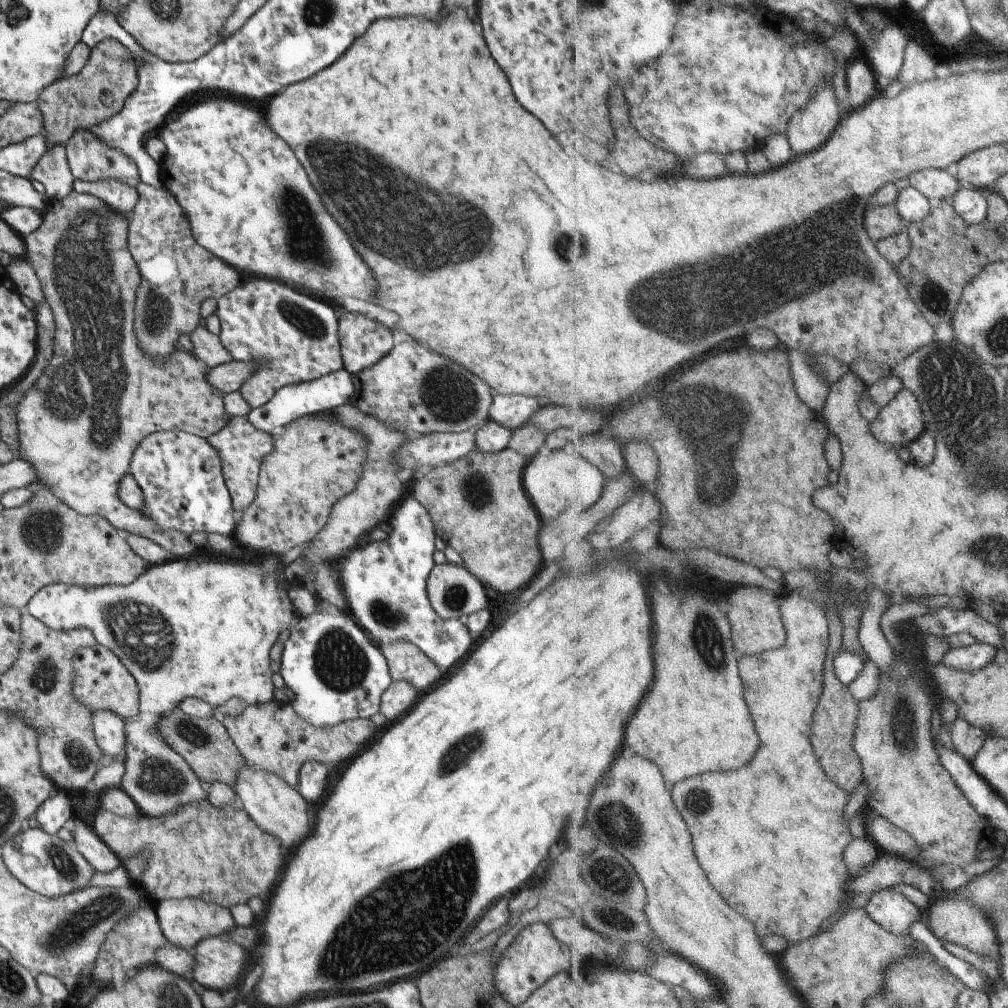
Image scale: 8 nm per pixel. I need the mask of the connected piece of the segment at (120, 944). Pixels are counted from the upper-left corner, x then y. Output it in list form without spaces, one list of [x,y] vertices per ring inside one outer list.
[[[152,906],[134,908],[130,915],[119,920],[106,934],[105,940],[96,956],[95,968],[91,972],[86,973],[86,975],[92,980],[99,980],[102,984],[99,985],[99,988],[103,988],[109,986],[107,985],[107,982],[111,980],[109,978],[109,968],[113,966],[113,962],[119,962],[125,972],[127,972],[127,968],[133,968],[133,966],[137,966],[137,972],[140,967],[155,964],[154,950],[165,942],[159,925]]]

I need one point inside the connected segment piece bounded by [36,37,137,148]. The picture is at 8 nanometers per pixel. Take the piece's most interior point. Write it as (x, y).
(96, 93)

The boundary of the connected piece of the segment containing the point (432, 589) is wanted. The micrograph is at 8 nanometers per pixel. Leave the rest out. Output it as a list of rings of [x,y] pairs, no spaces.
[[[445,563],[433,565],[426,578],[426,595],[441,620],[464,620],[469,614],[481,610],[485,606],[485,592],[487,589],[465,567]]]

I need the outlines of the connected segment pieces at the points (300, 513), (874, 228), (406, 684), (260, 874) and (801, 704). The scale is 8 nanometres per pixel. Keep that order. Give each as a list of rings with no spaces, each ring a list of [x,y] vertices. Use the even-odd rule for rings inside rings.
[[[311,413],[270,434],[272,449],[260,460],[253,502],[236,517],[231,537],[259,555],[278,555],[311,540],[327,522],[332,506],[360,479],[368,445],[355,427]]]
[[[875,203],[867,208],[866,230],[875,242],[899,234],[904,228],[904,223],[894,205],[884,206]]]
[[[392,680],[381,693],[379,712],[386,720],[397,720],[415,704],[415,698],[416,688],[409,681]]]
[[[207,799],[191,801],[177,807],[172,813],[154,817],[141,812],[139,815],[117,816],[97,808],[91,822],[91,830],[107,845],[121,864],[123,860],[131,860],[134,857],[145,860],[141,876],[134,884],[154,902],[187,897],[228,908],[232,904],[246,904],[247,898],[251,896],[265,900],[267,892],[271,890],[271,884],[279,876],[279,866],[283,862],[282,844],[279,839],[260,829],[239,805],[214,807]]]
[[[789,593],[780,602],[788,630],[786,646],[761,655],[743,656],[739,660],[741,676],[747,684],[747,702],[751,704],[755,728],[761,736],[761,750],[745,768],[707,772],[679,782],[673,788],[673,796],[687,824],[691,824],[695,852],[707,876],[713,876],[713,886],[723,890],[723,896],[727,896],[739,912],[747,912],[747,916],[759,924],[763,936],[785,936],[789,942],[799,942],[819,936],[823,922],[835,916],[847,902],[842,886],[850,876],[847,847],[854,834],[851,821],[845,816],[851,794],[841,785],[834,784],[809,744],[809,730],[824,691],[827,648],[831,638],[829,620],[820,605],[799,594]],[[743,896],[747,896],[747,900],[759,900],[759,904],[739,904]]]

